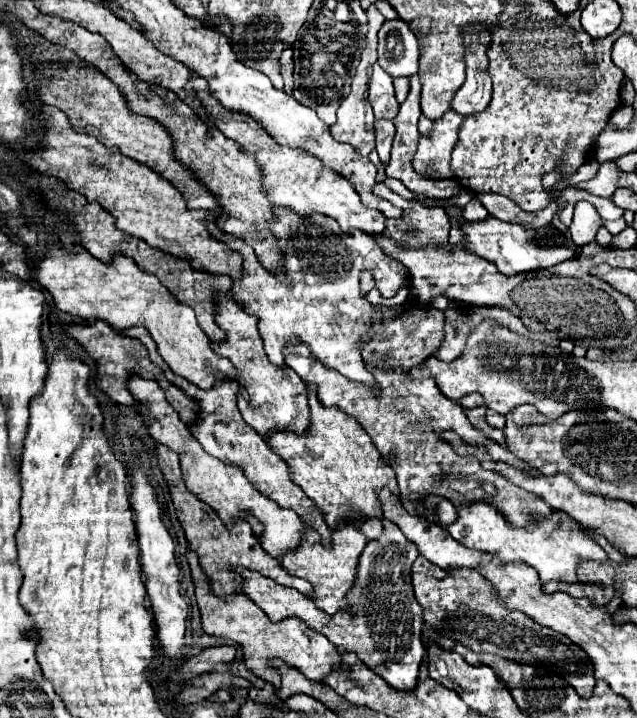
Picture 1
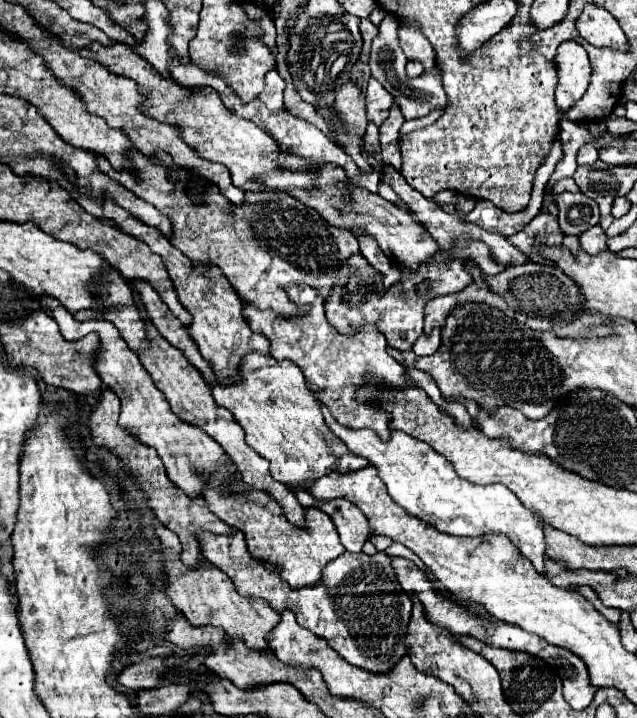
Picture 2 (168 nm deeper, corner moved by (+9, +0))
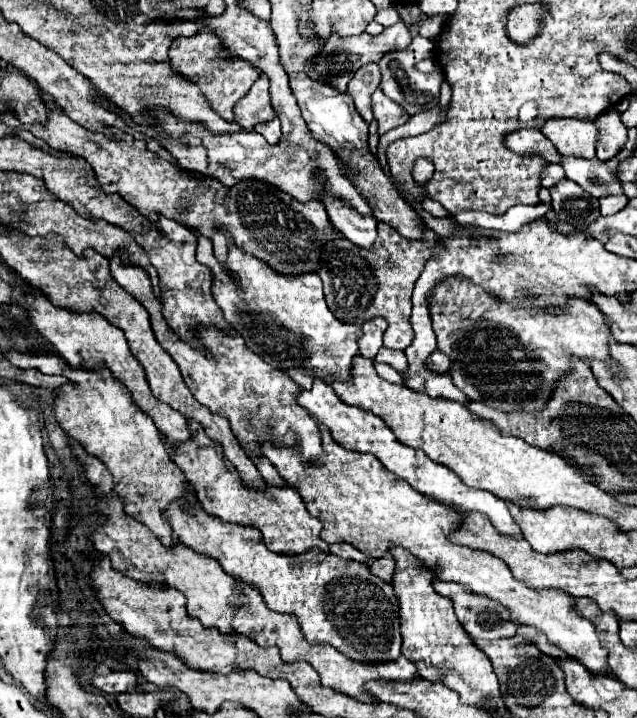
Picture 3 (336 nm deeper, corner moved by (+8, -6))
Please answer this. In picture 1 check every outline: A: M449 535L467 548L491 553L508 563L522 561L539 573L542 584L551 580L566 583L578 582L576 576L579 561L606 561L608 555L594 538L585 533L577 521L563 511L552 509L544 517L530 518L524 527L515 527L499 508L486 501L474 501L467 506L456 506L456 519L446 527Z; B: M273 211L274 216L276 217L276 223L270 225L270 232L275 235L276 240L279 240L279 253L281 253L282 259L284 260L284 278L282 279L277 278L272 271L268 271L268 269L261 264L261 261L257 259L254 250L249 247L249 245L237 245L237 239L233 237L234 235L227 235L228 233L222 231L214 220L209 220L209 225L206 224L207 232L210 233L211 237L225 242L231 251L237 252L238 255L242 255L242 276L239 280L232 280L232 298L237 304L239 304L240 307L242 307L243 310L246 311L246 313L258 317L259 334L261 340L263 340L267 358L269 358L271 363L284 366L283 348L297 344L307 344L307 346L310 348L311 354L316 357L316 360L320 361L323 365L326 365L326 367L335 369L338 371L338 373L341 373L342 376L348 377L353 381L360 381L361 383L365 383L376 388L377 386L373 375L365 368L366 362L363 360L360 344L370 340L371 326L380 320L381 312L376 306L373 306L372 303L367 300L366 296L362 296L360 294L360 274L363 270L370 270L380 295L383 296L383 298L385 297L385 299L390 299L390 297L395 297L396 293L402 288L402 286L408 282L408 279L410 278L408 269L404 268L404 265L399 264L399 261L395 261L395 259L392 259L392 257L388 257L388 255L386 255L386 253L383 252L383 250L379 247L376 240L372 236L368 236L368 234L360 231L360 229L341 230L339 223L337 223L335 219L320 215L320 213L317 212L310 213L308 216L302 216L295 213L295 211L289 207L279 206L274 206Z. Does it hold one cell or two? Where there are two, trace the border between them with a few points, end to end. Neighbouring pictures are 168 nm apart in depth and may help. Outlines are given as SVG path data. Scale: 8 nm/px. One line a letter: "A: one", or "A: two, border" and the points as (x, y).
A: one
B: one

